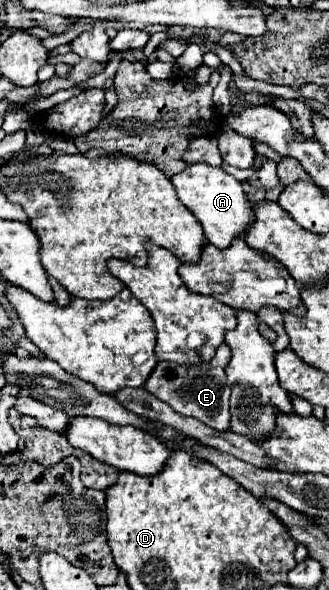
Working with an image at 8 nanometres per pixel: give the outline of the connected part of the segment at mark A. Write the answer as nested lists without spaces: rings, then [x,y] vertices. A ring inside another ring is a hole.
[[[190,164],[182,174],[172,176],[172,184],[182,204],[190,208],[190,212],[202,224],[208,242],[216,248],[228,248],[234,238],[246,234],[256,218],[252,212],[252,202],[246,198],[242,184],[234,176],[226,174],[222,168],[214,168],[208,164]]]

